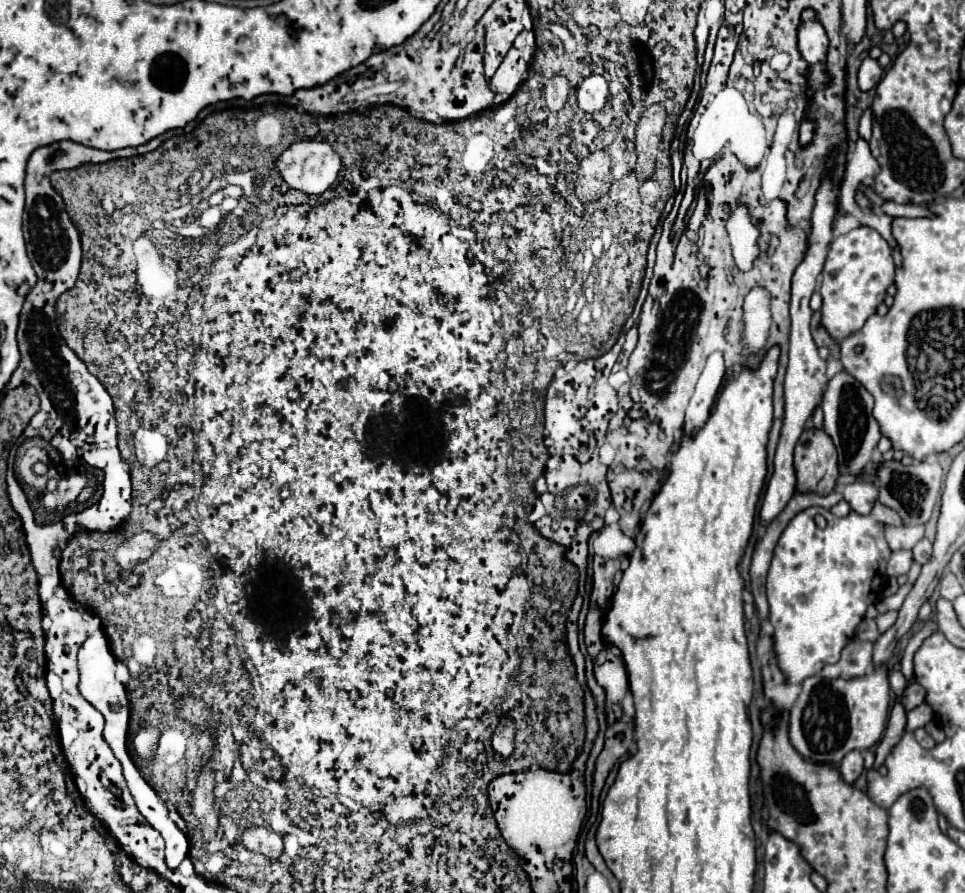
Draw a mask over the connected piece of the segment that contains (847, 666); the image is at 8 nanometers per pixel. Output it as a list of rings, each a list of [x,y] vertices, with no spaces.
[[[853,638],[841,652],[839,662],[827,664],[821,670],[823,678],[835,678],[835,676],[863,676],[873,668],[873,642],[863,642]]]

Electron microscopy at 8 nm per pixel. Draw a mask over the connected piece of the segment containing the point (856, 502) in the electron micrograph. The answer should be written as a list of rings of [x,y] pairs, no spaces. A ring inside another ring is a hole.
[[[853,482],[843,488],[843,498],[849,502],[851,510],[865,510],[863,514],[867,514],[875,506],[877,488],[867,486],[865,482]]]

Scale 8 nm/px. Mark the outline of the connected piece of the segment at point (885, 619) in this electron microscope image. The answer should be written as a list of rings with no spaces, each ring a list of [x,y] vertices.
[[[888,611],[884,614],[877,616],[877,628],[881,630],[881,632],[885,632],[885,630],[889,630],[893,624],[895,624],[895,620],[897,620],[898,612],[897,611]]]

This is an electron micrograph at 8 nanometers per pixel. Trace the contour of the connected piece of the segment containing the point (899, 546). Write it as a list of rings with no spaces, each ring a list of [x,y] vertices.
[[[885,526],[885,538],[891,550],[911,550],[923,538],[923,532],[923,526]]]

